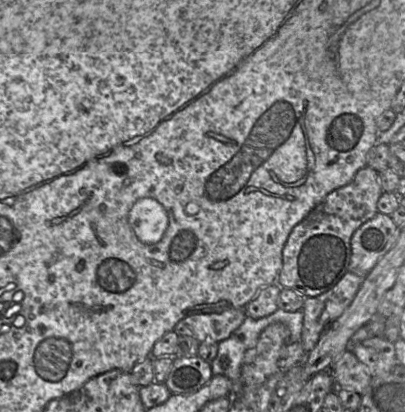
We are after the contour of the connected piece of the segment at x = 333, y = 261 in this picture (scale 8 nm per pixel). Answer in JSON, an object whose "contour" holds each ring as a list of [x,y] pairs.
{"contour":[[[368,165],[358,170],[350,183],[331,191],[290,232],[276,283],[307,298],[331,290],[348,272],[353,233],[378,213],[377,202],[383,193],[379,173]]]}

